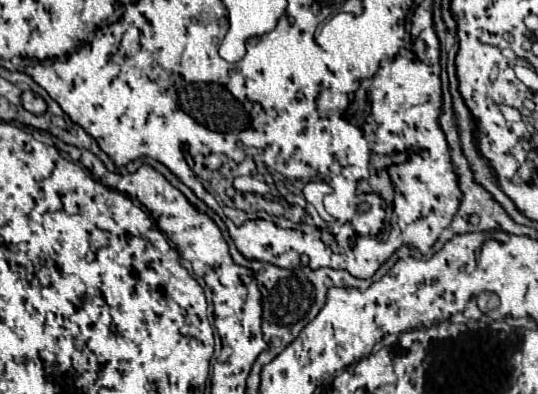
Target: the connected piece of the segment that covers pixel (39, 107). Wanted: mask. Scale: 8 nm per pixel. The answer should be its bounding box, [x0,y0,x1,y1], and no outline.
[23,86,47,114]

